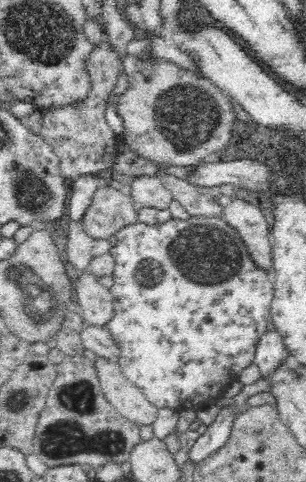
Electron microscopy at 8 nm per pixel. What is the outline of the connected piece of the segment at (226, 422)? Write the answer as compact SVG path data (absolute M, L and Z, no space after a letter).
M231 407L220 410L215 421L208 426L203 434L200 434L199 438L188 450L188 462L192 462L196 466L223 444L226 444L228 434L230 434L233 414L234 410Z

